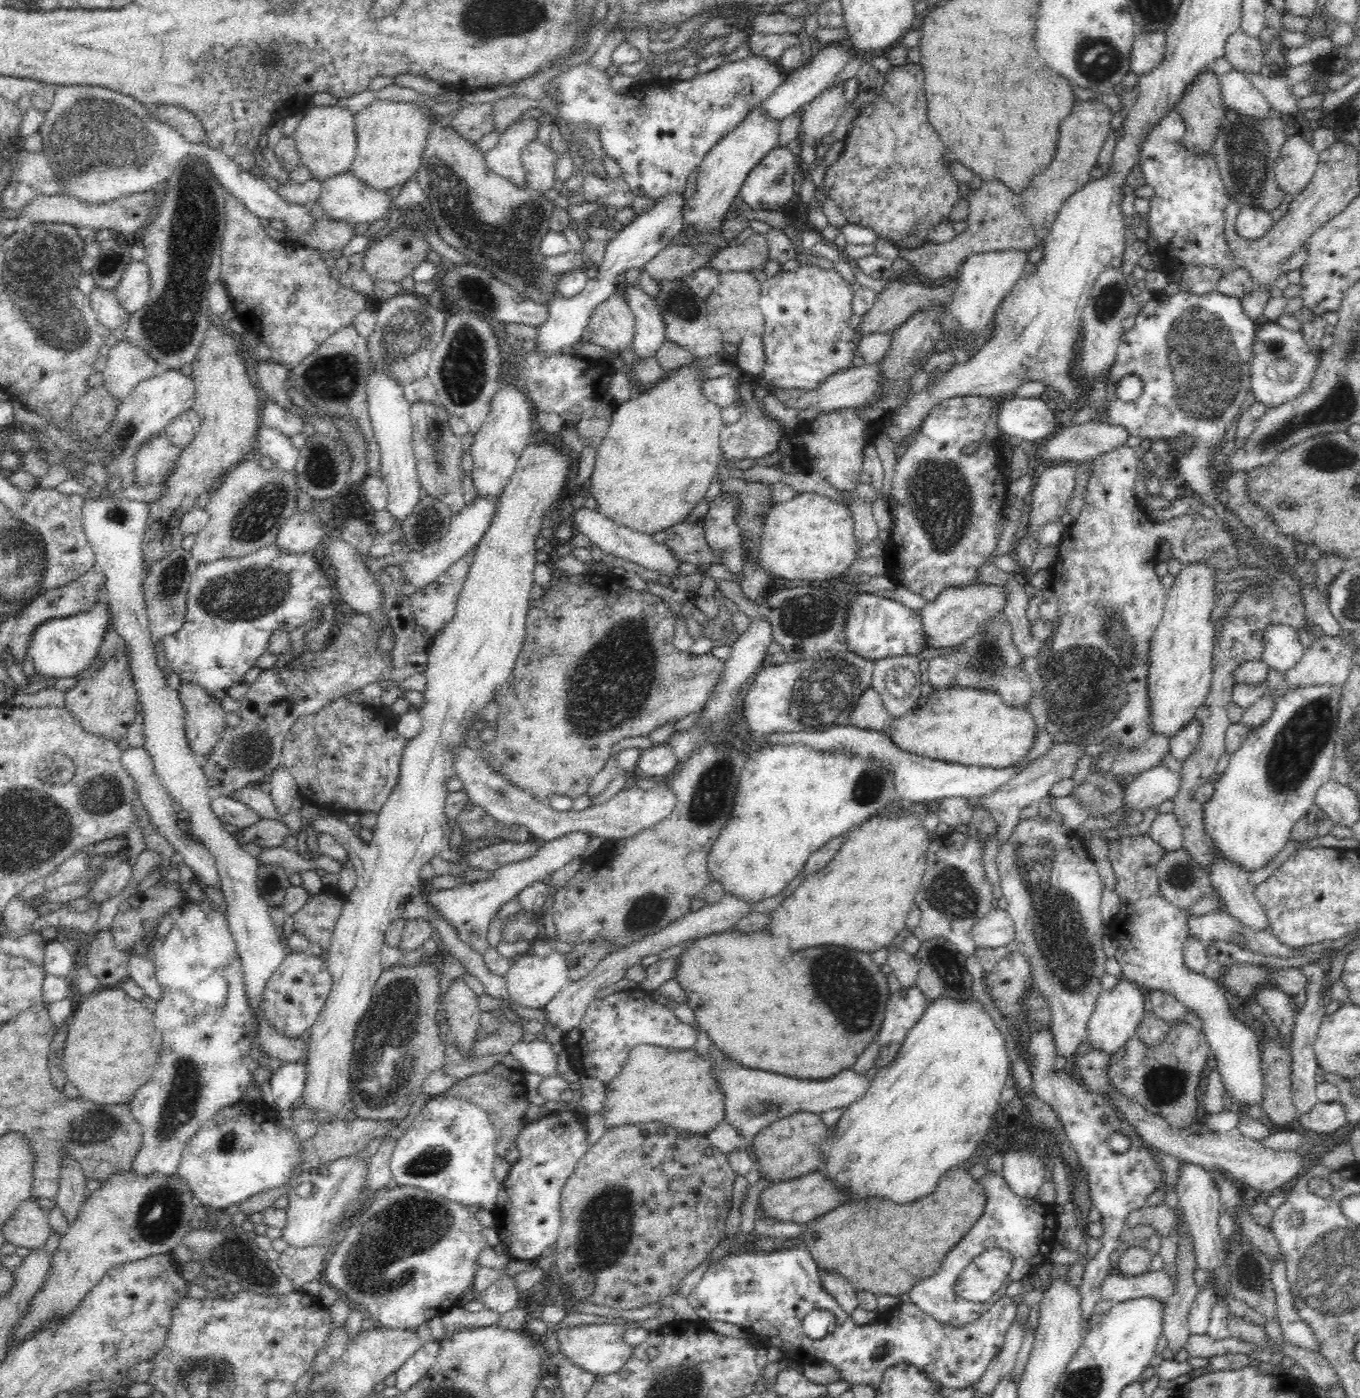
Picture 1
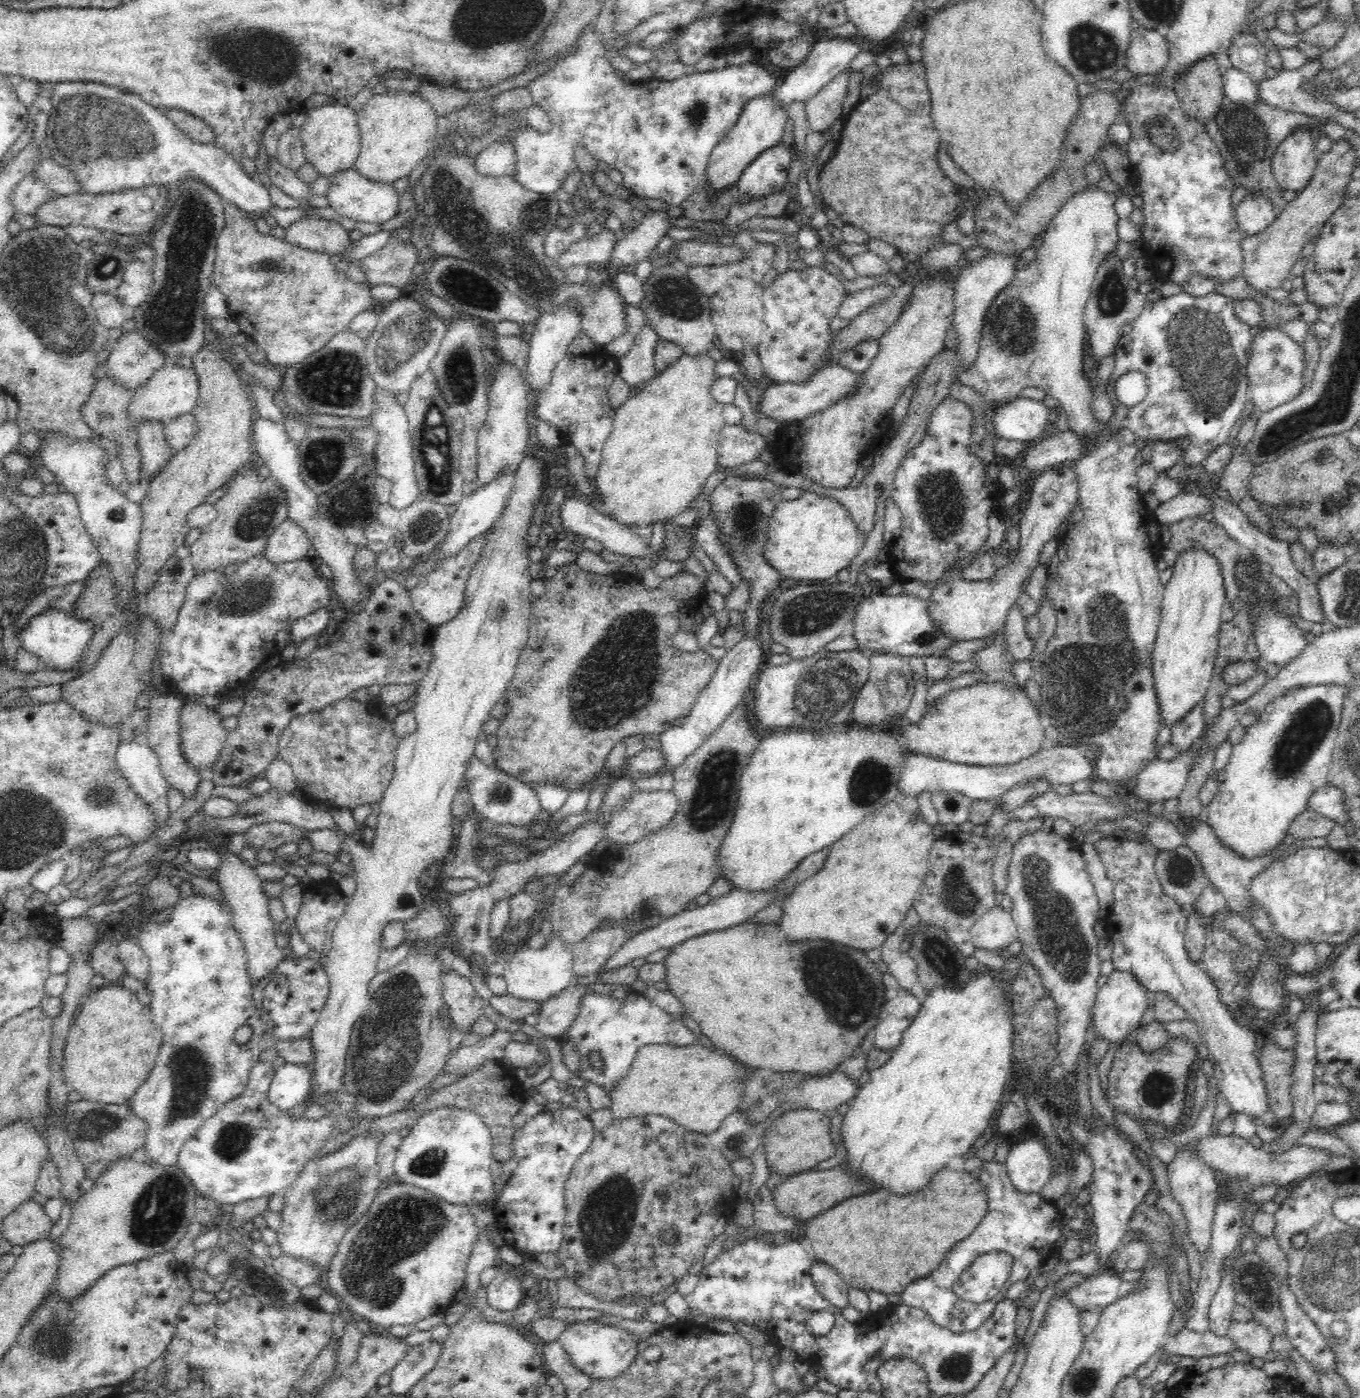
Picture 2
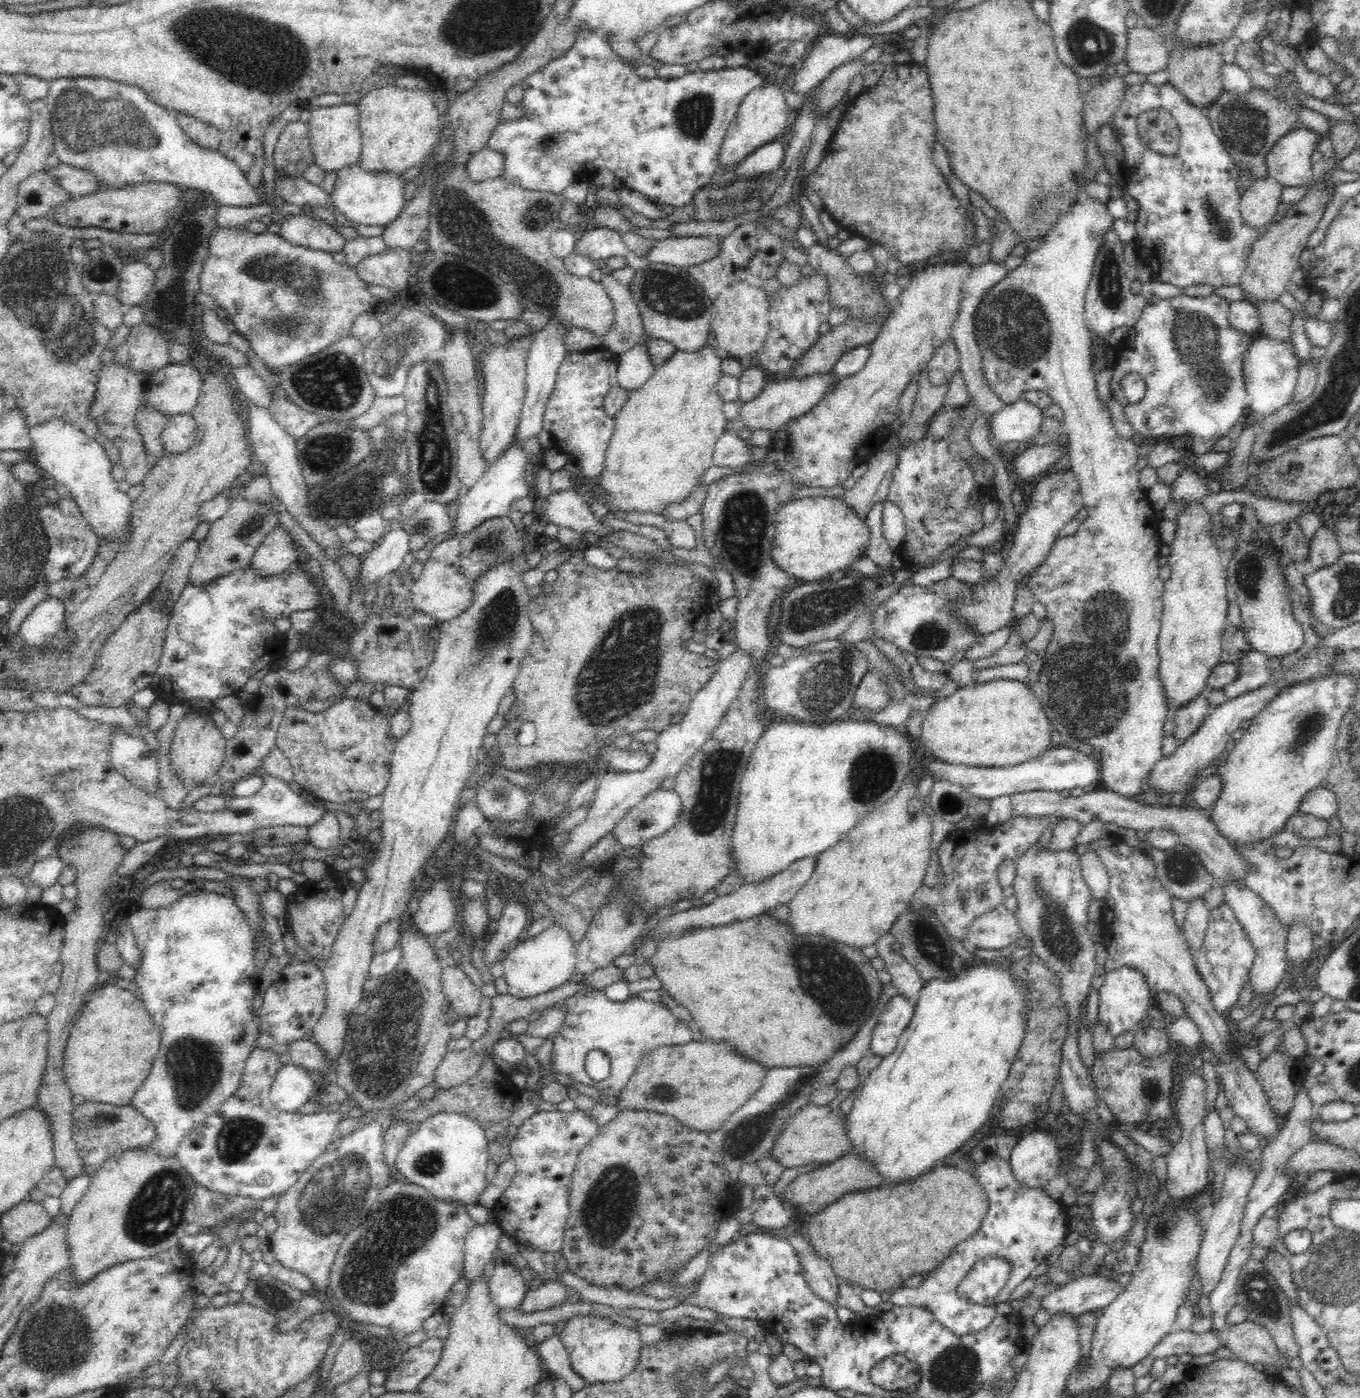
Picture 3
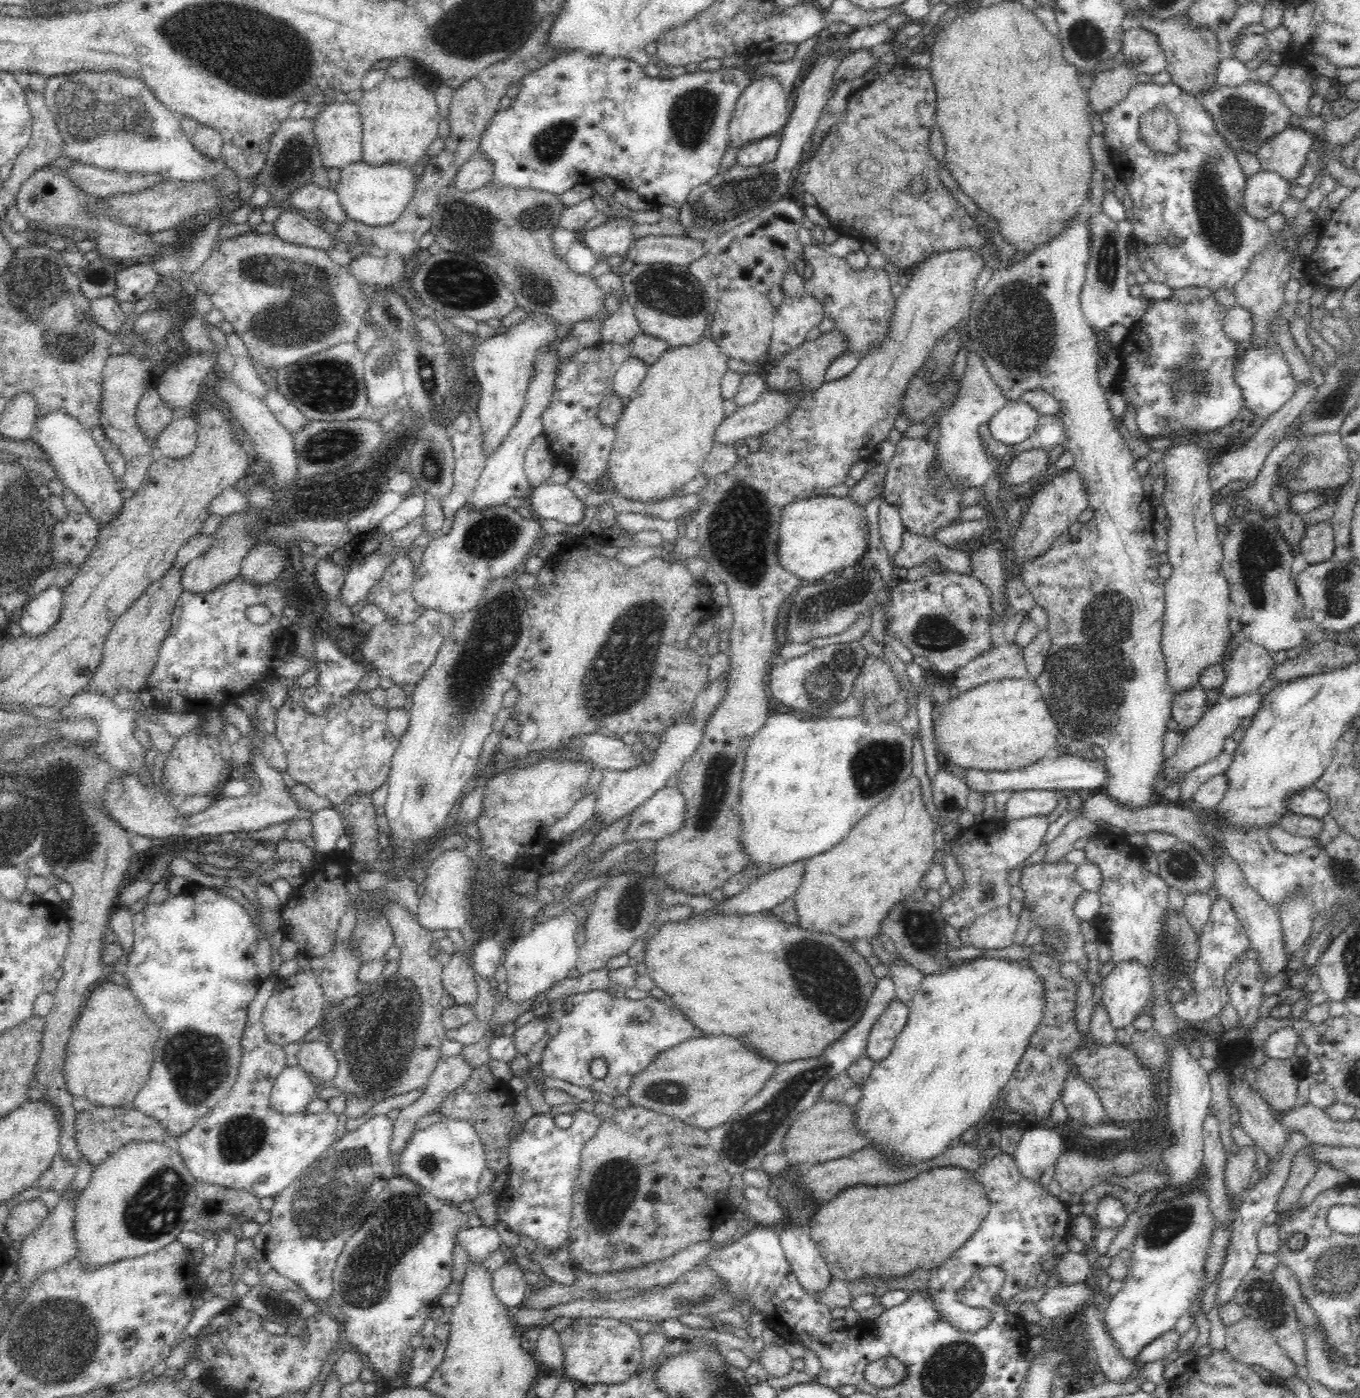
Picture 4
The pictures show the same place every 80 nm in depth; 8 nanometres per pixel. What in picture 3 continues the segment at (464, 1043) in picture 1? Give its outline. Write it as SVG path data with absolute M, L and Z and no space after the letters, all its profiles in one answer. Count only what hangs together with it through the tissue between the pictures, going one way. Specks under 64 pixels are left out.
M452 964L444 967L440 973L442 990L446 1002L450 1002L451 1008L460 1016L474 1017L478 1012L480 1000L483 996L480 988L476 987L460 964Z

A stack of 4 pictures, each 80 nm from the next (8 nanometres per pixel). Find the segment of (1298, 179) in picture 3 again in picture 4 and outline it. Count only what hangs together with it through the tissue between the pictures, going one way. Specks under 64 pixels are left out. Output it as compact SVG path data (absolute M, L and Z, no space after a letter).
M1288 126L1264 140L1254 154L1262 169L1277 172L1292 183L1306 162L1306 154L1314 150L1319 139L1317 134Z

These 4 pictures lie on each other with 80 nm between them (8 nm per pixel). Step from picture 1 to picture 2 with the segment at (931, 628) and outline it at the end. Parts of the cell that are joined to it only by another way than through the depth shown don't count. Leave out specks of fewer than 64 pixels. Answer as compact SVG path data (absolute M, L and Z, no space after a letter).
M1063 466L1044 470L1041 476L1036 477L1032 484L1032 491L1029 492L1028 502L1019 513L1019 531L1020 540L1017 550L1008 550L1008 562L996 569L996 574L992 578L986 580L978 580L976 582L968 582L957 576L953 577L950 582L940 584L934 588L929 597L929 611L932 620L937 624L937 628L943 630L954 640L976 640L976 638L984 638L994 635L998 629L1005 626L1005 622L1010 609L1016 603L1019 593L1024 589L1033 570L1040 564L1040 553L1045 544L1054 539L1054 536L1060 534L1060 526L1071 516L1076 506L1080 506L1079 502L1079 482L1076 473L1072 468Z

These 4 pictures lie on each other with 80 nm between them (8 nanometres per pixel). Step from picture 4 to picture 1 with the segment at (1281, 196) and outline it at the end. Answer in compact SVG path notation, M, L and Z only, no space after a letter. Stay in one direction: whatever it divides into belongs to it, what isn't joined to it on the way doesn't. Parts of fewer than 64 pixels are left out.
M1244 204L1237 214L1235 227L1242 238L1256 240L1256 238L1262 238L1274 222L1271 211Z

